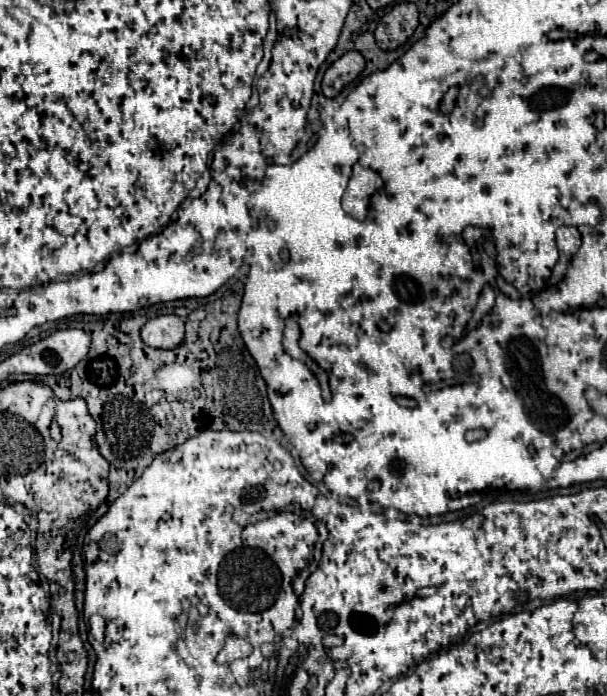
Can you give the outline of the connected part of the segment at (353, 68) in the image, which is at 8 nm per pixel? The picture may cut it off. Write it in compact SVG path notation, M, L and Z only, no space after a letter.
M347 51L343 57L339 57L323 75L321 89L325 97L335 97L339 91L351 83L365 67L365 59L359 51Z

